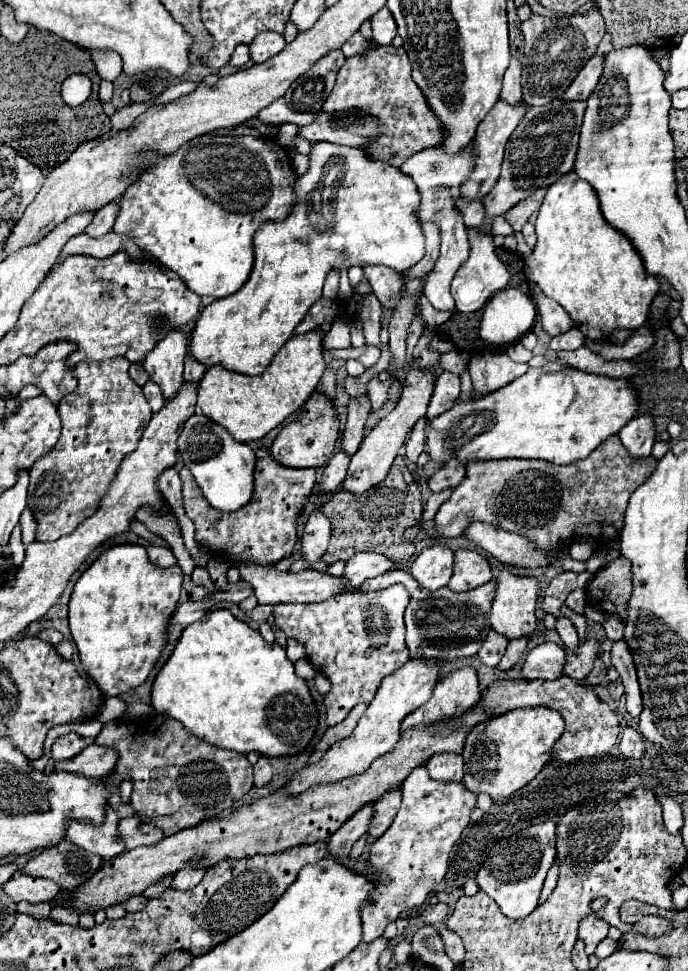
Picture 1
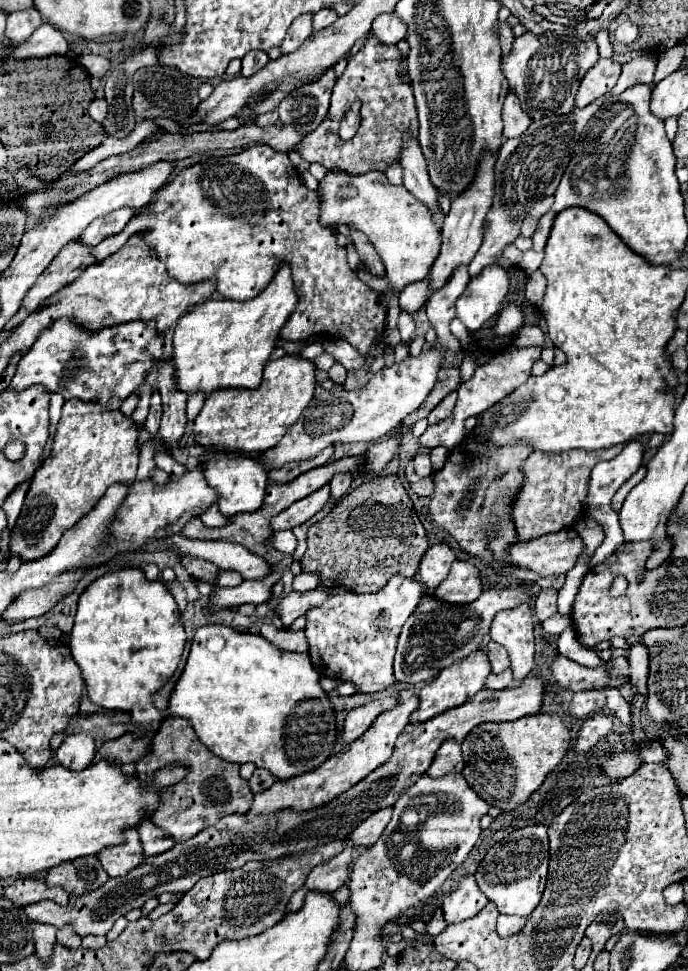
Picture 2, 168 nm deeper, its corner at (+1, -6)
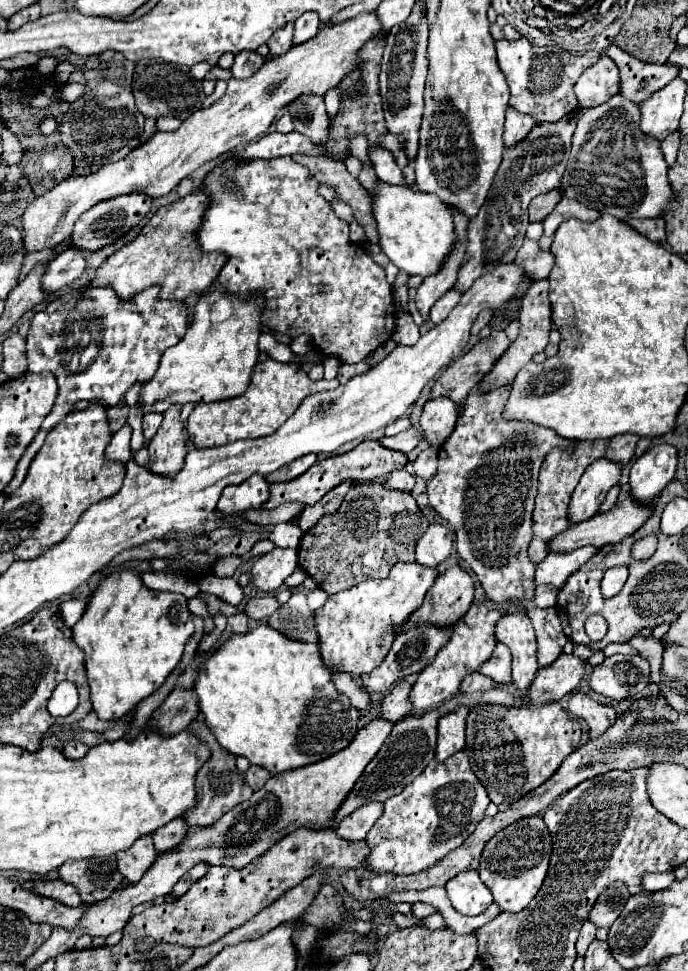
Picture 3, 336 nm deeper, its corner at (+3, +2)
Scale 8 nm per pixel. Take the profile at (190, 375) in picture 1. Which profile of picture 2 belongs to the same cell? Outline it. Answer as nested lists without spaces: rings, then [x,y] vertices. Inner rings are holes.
[[[191,392],[191,394],[189,394],[189,398],[187,398],[187,420],[189,420],[189,422],[195,420],[195,416],[199,414],[205,398],[207,398],[205,392]]]

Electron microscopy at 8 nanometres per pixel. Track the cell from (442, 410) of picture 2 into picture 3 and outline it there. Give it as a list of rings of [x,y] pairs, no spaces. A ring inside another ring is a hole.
[[[439,396],[439,398],[431,398],[427,400],[419,426],[423,432],[423,438],[433,446],[433,448],[441,448],[445,444],[445,440],[451,436],[455,422],[457,422],[457,408],[453,404],[453,400]]]

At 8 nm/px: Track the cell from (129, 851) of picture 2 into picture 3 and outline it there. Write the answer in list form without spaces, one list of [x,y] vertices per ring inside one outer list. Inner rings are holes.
[[[143,836],[127,852],[117,854],[117,868],[129,882],[133,882],[133,878],[143,876],[143,872],[149,868],[149,862],[155,862],[157,856],[159,852],[155,850],[151,836]]]

